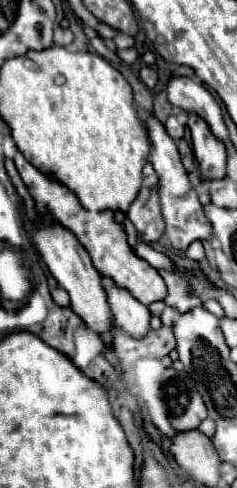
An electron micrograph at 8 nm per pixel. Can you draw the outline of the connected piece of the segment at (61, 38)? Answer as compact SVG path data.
M56 27L54 29L54 45L68 45L68 43L72 43L72 39L74 39L74 35L72 35L72 31L70 29L62 29L62 27Z

